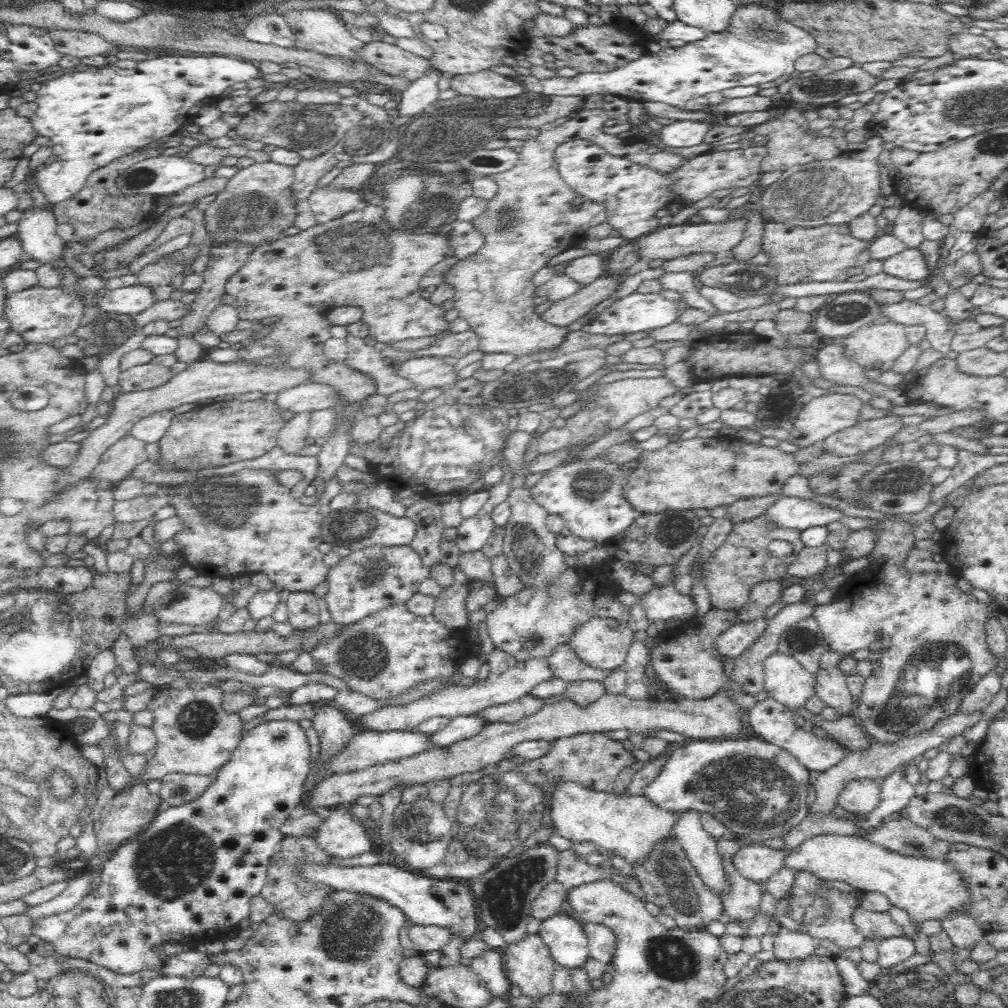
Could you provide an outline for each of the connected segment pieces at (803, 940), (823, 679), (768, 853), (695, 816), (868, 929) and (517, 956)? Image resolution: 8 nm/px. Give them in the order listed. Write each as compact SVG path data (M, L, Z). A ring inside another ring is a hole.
M781 928L774 935L773 951L780 960L802 959L814 954L816 940L805 932Z
M839 667L819 669L814 688L816 696L842 717L854 715L856 702L847 687L846 675Z
M742 844L740 852L734 858L734 867L738 873L756 884L767 882L776 872L785 867L786 854L783 850L773 850L765 845Z
M688 810L680 813L680 818L674 826L674 837L708 889L718 896L724 892L729 884L718 857L718 840L704 830L698 811Z
M859 905L852 910L852 921L862 936L869 937L876 943L892 936L907 936L903 928L892 921L888 911L869 911Z
M527 933L521 940L508 944L502 953L507 979L520 988L521 994L532 1000L552 994L551 978L558 964L538 933Z

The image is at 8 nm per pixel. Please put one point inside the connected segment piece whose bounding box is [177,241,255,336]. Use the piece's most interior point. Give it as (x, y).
(226, 260)

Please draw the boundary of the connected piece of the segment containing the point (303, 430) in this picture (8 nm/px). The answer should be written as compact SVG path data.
M299 412L295 414L278 431L277 446L281 447L288 454L297 455L297 452L306 446L309 436L311 412Z

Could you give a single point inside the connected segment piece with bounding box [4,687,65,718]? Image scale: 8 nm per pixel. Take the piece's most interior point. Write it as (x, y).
(20, 705)

